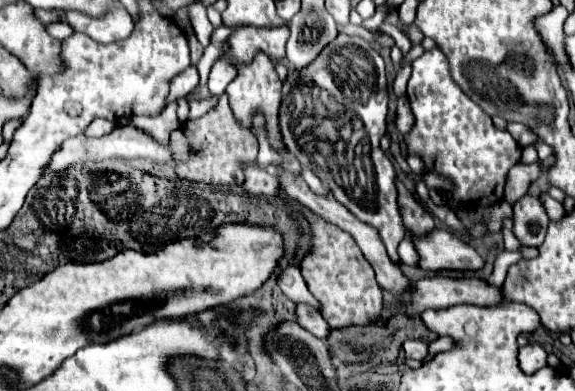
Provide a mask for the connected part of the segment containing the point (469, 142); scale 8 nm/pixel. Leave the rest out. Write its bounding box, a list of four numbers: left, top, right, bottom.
[405,47,521,205]

